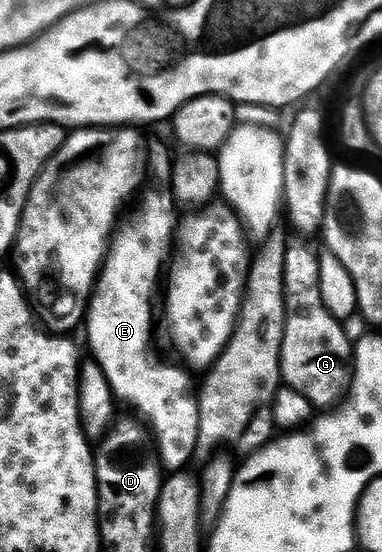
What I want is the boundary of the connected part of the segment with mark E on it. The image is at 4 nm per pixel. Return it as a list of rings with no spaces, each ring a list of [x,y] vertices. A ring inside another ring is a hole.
[[[157,144],[153,148],[152,145],[151,176],[157,179],[161,187],[157,192],[157,204],[147,205],[126,228],[124,225],[114,235],[89,302],[87,328],[89,324],[92,359],[101,367],[114,397],[122,405],[130,404],[153,427],[153,436],[157,439],[156,455],[160,463],[166,469],[181,470],[189,459],[194,459],[197,451],[199,410],[195,384],[193,388],[189,381],[190,373],[184,367],[160,364],[149,353],[153,295],[157,292],[157,283],[160,280],[162,283],[179,232],[179,219],[173,213],[175,201],[170,187],[174,169],[175,162],[169,158],[168,146]]]

